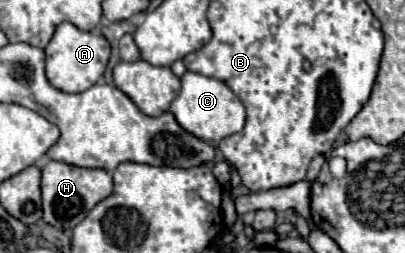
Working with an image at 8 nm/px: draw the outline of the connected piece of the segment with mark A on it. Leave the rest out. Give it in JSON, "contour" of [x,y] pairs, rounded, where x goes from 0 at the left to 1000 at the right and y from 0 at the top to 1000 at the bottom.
{"contour":[[[153,87],[133,126],[133,150],[114,182],[119,324],[153,364],[207,364],[252,308],[267,229],[272,229],[272,166],[252,134],[207,126],[173,87]]]}

